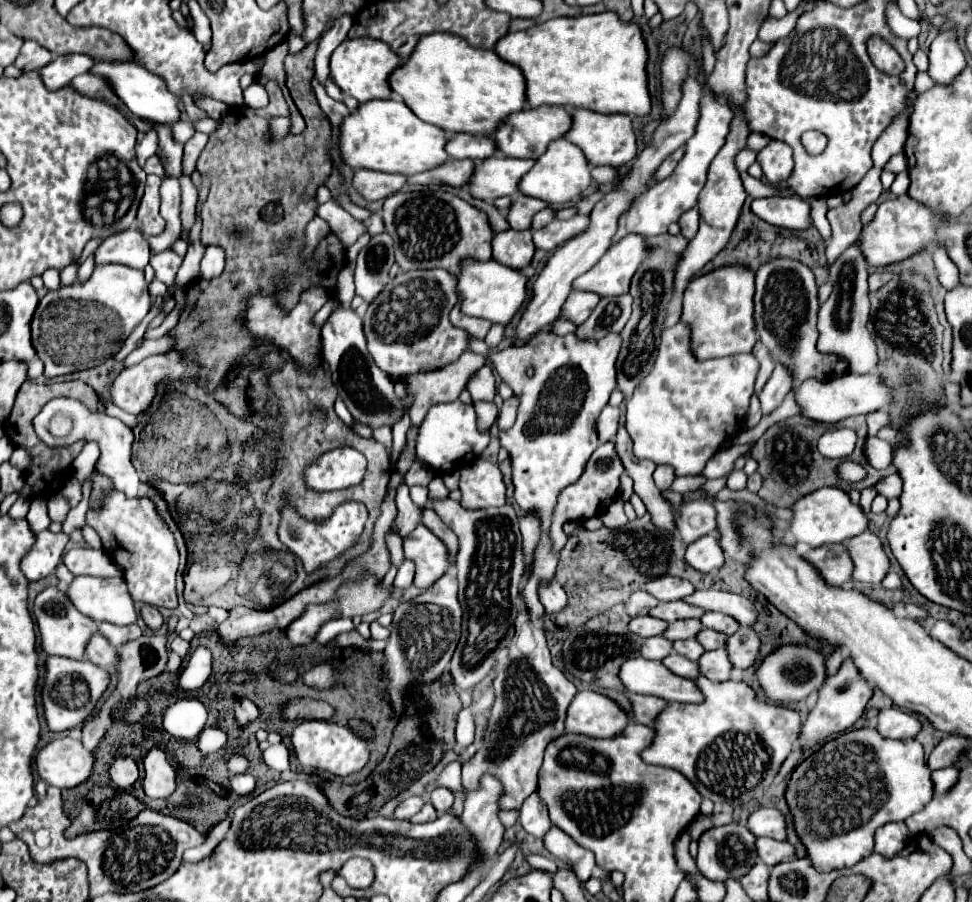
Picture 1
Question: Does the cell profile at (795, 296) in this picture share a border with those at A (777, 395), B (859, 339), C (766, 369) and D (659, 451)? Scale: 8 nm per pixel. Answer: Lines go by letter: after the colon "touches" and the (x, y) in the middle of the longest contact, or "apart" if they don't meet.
A: touches (787, 392)
B: touches (818, 340)
C: touches (771, 358)
D: touches (737, 434)

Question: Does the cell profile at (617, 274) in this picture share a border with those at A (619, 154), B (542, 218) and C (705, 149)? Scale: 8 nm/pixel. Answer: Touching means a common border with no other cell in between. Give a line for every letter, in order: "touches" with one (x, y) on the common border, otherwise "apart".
A: apart
B: apart
C: touches (629, 234)

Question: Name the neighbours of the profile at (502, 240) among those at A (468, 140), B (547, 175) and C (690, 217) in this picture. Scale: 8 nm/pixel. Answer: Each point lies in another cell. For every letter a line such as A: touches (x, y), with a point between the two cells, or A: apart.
A: apart
B: apart
C: apart

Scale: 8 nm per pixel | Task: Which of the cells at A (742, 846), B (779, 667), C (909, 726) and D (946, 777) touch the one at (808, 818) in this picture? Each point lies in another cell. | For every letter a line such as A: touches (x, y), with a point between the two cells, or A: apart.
A: apart
B: apart
C: touches (890, 737)
D: touches (932, 782)

